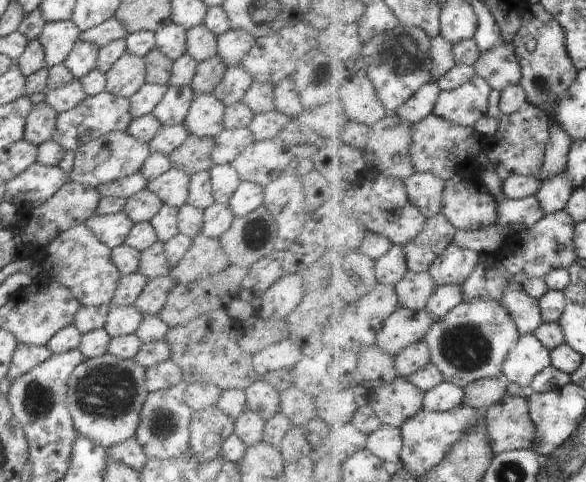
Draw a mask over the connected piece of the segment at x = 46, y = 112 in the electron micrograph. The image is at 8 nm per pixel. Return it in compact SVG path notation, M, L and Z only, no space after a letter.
M45 101L40 102L38 105L33 105L32 111L30 111L26 118L25 139L35 146L52 140L58 114Z

